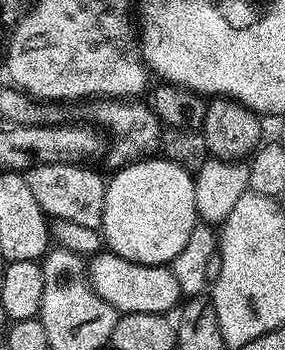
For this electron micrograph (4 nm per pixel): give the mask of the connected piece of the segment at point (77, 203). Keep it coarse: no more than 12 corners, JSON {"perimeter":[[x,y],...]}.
{"perimeter":[[33,165],[30,192],[49,219],[100,230],[105,175]]}

